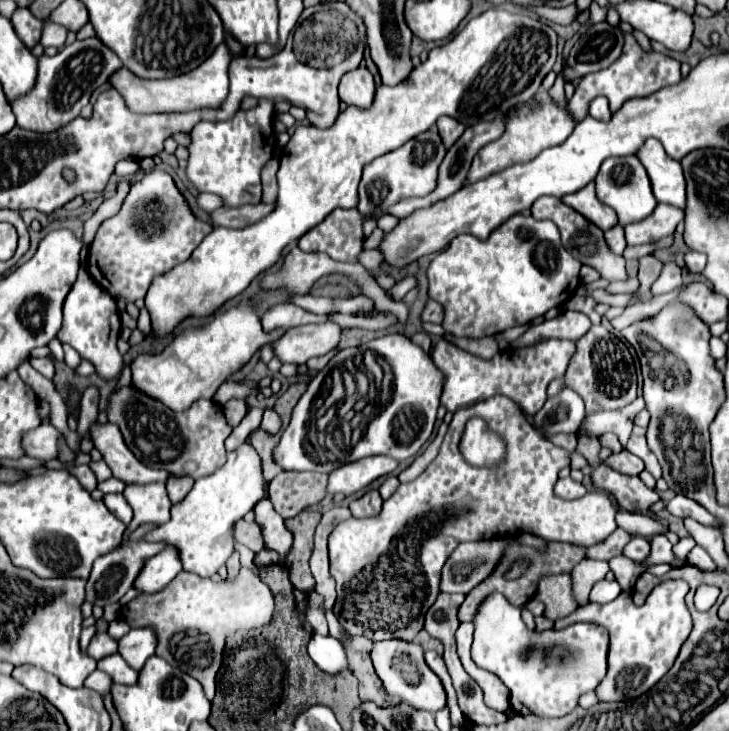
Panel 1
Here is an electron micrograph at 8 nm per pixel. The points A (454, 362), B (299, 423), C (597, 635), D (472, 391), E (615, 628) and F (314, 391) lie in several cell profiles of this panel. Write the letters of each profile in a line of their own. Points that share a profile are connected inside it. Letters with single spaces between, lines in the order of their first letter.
A D
B F
C
E

